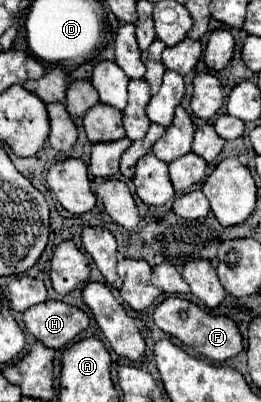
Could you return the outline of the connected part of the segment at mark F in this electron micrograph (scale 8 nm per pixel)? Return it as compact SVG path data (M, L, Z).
M166 298L158 304L158 308L154 310L154 322L160 330L164 330L166 334L178 338L180 342L184 342L186 346L194 348L198 354L210 358L212 362L224 362L236 354L242 352L244 342L242 342L242 334L236 326L236 322L228 316L214 316L204 312L200 306L196 306L194 302L188 302L184 298Z

